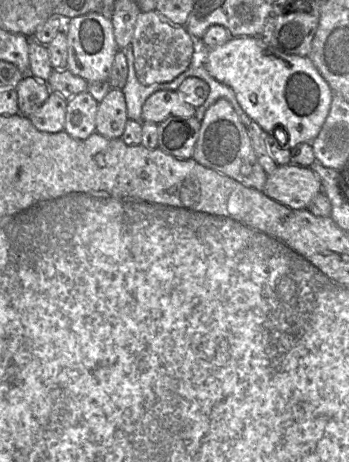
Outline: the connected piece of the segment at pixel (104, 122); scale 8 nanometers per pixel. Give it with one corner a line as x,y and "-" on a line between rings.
111,88
99,102
95,119
95,132
109,139
120,138
127,120
127,106
123,91

